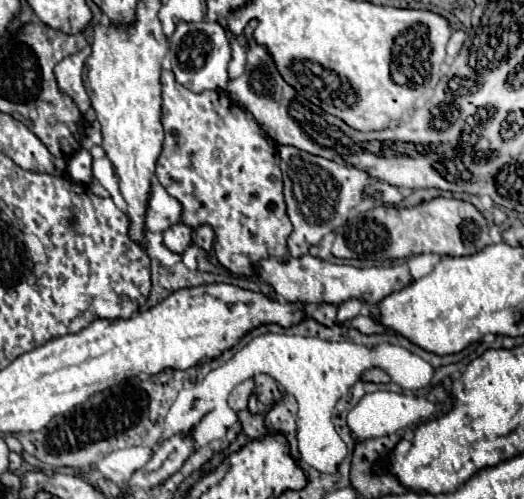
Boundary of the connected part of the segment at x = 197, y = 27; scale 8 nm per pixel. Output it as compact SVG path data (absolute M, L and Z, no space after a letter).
M178 22L170 38L172 72L176 82L192 92L224 90L228 82L226 66L230 62L230 44L226 30L218 22Z

